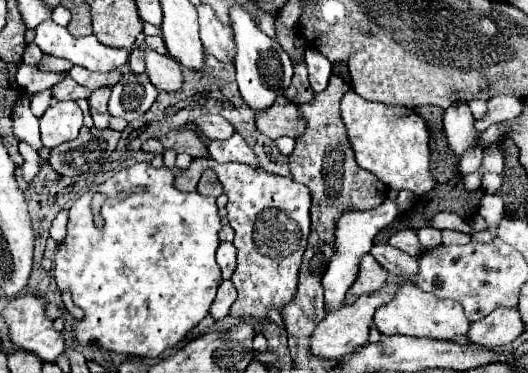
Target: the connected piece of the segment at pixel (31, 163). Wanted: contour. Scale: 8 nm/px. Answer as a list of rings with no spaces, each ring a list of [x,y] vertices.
[[[20,144],[20,154],[22,154],[22,158],[24,158],[24,166],[22,166],[24,178],[26,178],[26,180],[32,180],[34,174],[36,174],[36,170],[38,170],[38,166],[40,166],[40,156],[38,156],[38,152],[32,150],[28,144]]]

